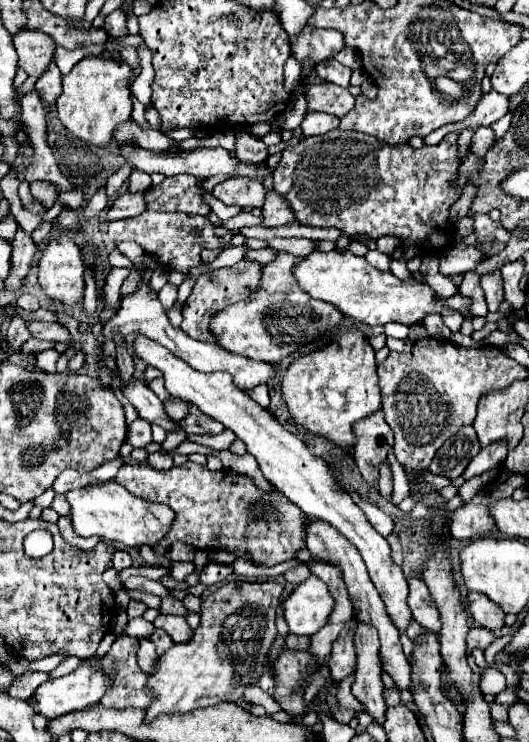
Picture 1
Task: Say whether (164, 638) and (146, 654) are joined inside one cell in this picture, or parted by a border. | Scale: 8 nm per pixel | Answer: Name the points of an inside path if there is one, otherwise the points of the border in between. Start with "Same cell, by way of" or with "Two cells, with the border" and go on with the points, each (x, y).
Two cells, with the border (149, 638), (149, 640), (153, 643), (153, 646), (155, 646), (157, 656)

